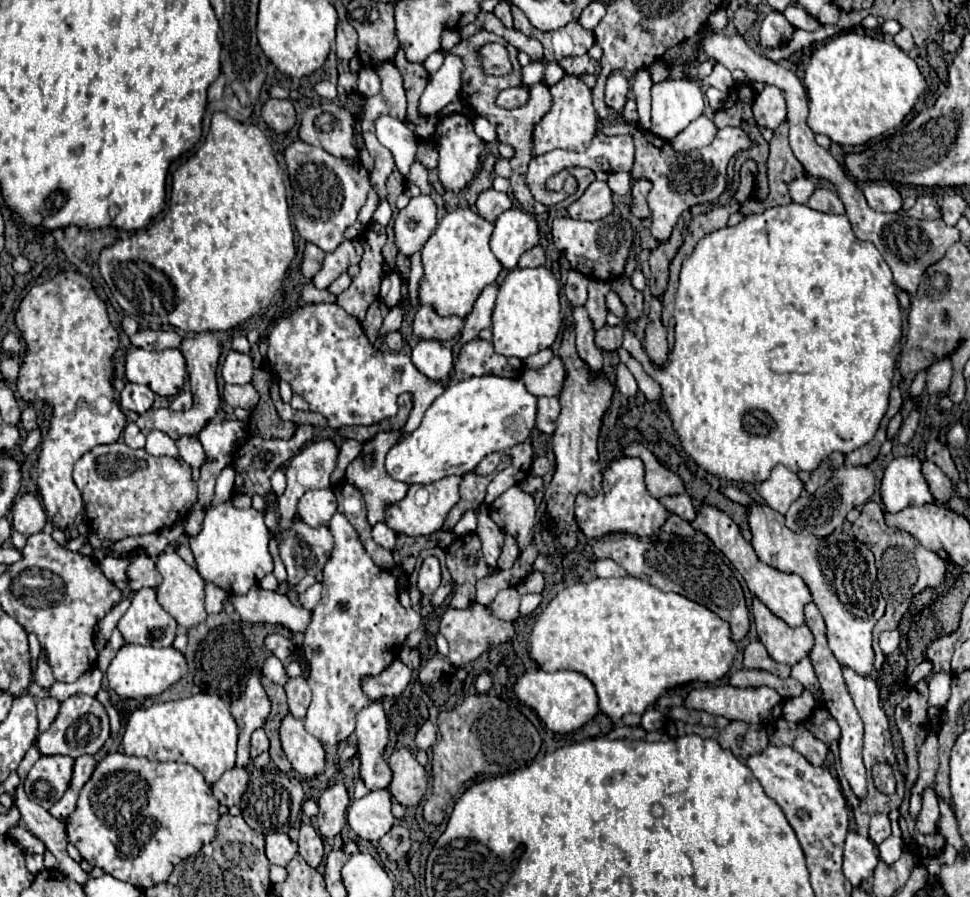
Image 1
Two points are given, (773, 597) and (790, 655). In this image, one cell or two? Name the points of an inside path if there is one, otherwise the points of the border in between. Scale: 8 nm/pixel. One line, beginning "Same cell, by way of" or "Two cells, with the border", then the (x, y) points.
Two cells, with the border (754, 597), (758, 598), (762, 604), (765, 604), (770, 609), (772, 614), (778, 616), (788, 626), (798, 627), (805, 625)

